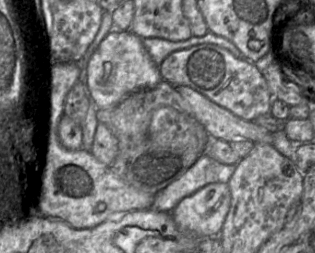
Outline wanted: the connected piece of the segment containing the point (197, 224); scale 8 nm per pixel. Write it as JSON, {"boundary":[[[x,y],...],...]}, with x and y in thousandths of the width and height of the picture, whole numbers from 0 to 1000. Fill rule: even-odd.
{"boundary":[[[670,723],[578,787],[543,834],[562,893],[635,937],[695,937],[733,806],[721,723]]]}

